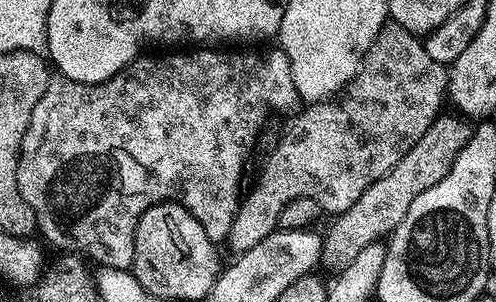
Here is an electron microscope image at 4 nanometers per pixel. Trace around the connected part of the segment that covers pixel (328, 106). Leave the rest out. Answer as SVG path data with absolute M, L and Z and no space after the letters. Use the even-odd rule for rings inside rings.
M391 21L385 23L378 37L374 37L366 57L360 62L358 73L339 92L338 98L309 102L291 120L293 123L289 125L288 132L269 153L252 192L249 195L247 192L241 198L234 225L226 240L227 246L232 246L236 253L254 249L254 245L270 237L279 228L282 209L286 209L290 201L298 201L298 197L310 197L310 201L318 201L321 212L328 214L329 211L332 217L350 209L350 205L354 205L354 201L366 193L371 183L390 173L390 169L394 169L394 165L398 165L398 161L402 161L402 157L414 149L418 137L422 137L436 116L441 114L443 107L440 106L446 103L447 90L448 73L445 64L434 61L434 57L426 53L423 42L405 27Z

